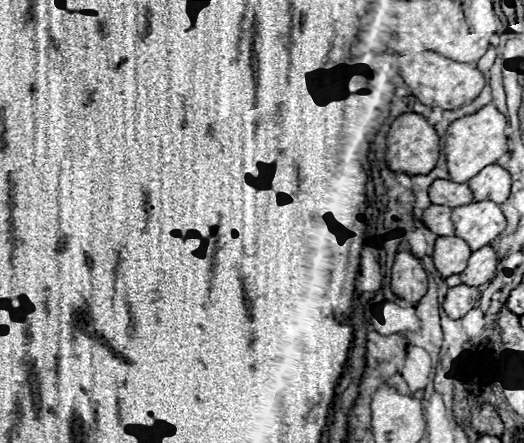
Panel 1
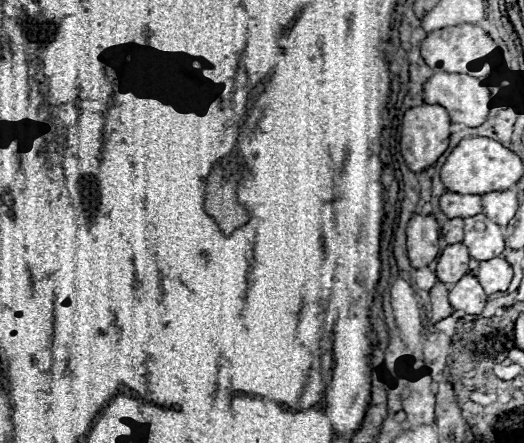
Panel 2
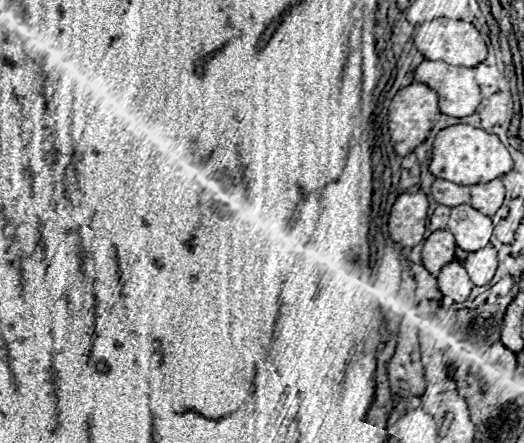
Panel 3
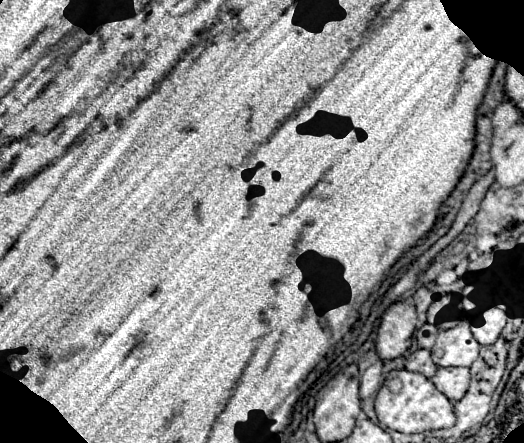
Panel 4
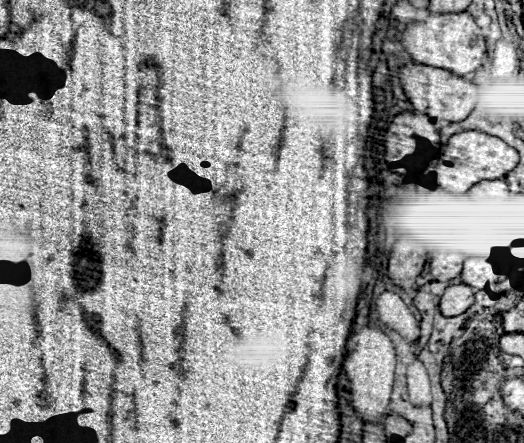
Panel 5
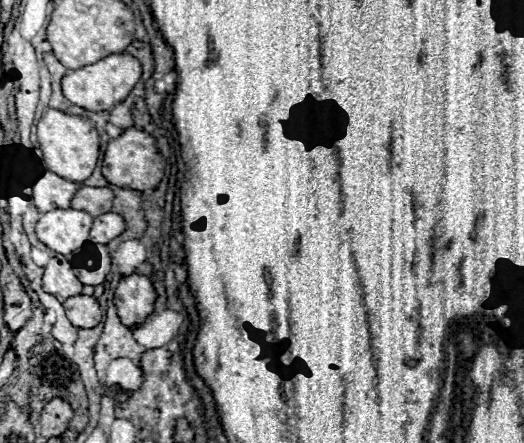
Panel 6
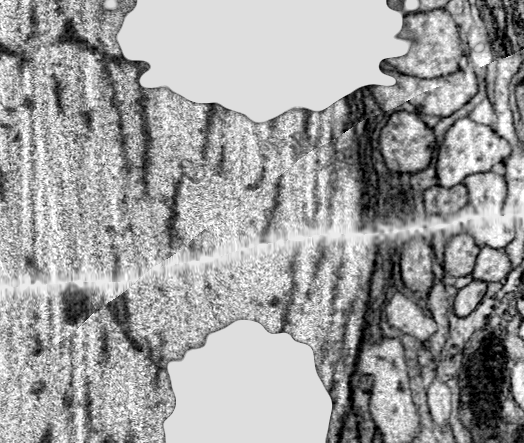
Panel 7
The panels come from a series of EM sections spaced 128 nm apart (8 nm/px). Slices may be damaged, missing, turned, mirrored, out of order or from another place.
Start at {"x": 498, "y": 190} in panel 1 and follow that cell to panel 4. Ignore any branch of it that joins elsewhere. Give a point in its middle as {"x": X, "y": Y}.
{"x": 454, "y": 383}

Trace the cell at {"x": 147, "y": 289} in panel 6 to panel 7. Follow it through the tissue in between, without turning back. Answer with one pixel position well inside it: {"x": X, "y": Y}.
{"x": 417, "y": 266}

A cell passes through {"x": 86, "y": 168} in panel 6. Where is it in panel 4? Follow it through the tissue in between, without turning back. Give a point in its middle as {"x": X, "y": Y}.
{"x": 408, "y": 403}

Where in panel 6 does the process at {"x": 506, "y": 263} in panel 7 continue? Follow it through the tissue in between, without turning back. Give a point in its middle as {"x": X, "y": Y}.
{"x": 58, "y": 279}

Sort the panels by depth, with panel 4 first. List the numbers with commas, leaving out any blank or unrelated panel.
4, 3, 2, 5, 7, 1, 6

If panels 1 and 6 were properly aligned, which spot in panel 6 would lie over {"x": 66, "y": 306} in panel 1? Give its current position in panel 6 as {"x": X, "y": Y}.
{"x": 468, "y": 303}

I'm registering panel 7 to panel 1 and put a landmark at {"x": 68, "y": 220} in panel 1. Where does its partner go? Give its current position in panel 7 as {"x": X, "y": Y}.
{"x": 37, "y": 224}

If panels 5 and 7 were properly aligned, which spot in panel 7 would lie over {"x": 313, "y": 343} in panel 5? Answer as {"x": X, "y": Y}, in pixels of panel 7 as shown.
{"x": 333, "y": 336}

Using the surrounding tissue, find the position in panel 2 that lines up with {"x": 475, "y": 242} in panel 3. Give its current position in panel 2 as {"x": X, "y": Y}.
{"x": 494, "y": 254}

